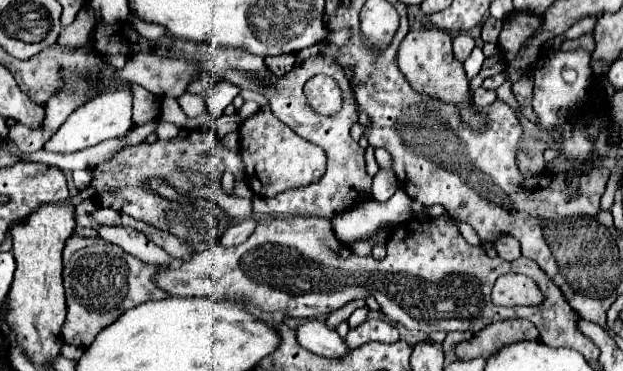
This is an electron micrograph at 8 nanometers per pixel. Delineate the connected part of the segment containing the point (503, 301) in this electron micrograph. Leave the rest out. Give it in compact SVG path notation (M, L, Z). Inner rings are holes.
M502 275L494 284L491 299L499 306L534 306L542 303L544 296L526 275Z

